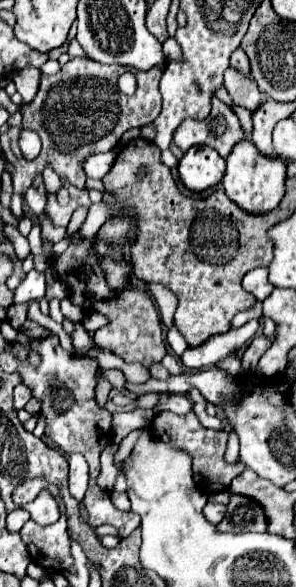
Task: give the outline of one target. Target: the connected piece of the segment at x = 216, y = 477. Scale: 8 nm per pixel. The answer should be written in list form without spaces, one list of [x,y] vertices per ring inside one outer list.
[[[159,413],[153,423],[151,423],[151,429],[155,433],[155,437],[159,441],[165,441],[165,443],[171,443],[171,445],[177,445],[177,449],[183,449],[187,453],[191,453],[193,457],[193,479],[197,483],[197,487],[207,493],[207,495],[213,495],[213,493],[219,493],[219,491],[225,491],[229,487],[229,483],[245,469],[243,463],[227,463],[223,453],[225,453],[225,447],[227,447],[227,433],[225,431],[213,431],[213,429],[205,429],[195,413],[187,413],[187,415],[175,415],[175,413]]]

